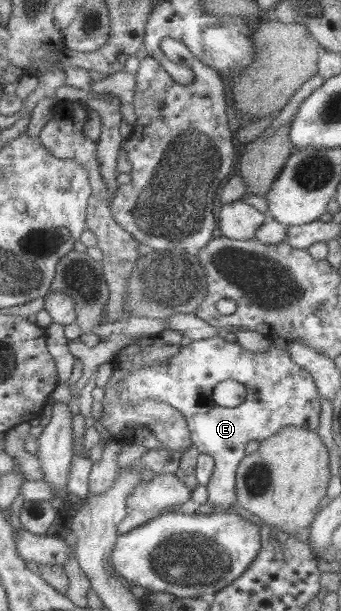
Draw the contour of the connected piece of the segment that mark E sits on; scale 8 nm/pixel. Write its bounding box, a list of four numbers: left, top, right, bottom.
[119,335,321,513]

